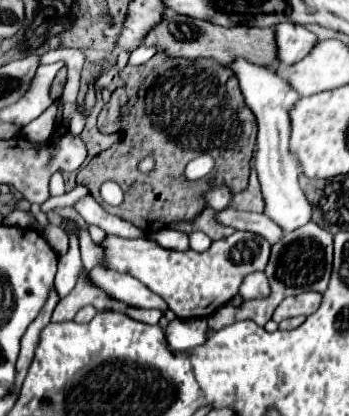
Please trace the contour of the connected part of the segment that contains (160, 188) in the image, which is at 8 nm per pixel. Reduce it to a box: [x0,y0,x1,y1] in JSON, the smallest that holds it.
[77,53,257,235]

